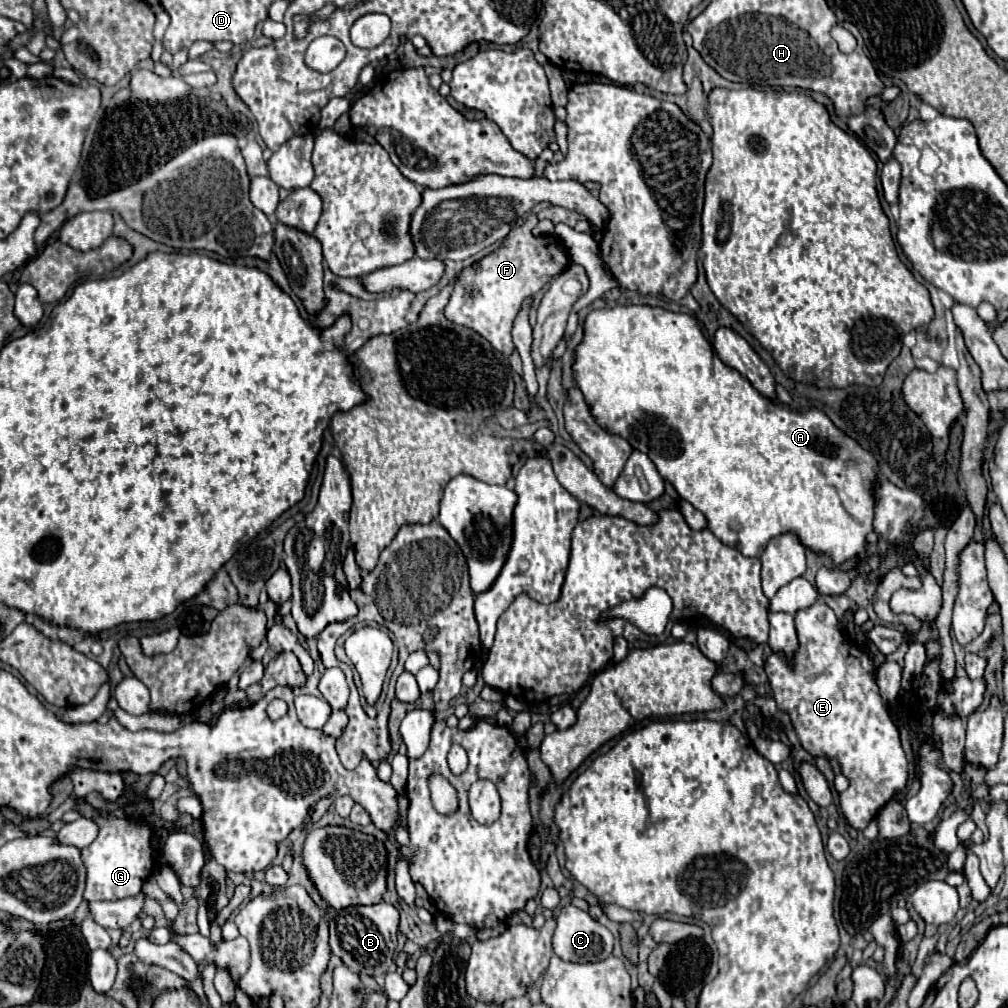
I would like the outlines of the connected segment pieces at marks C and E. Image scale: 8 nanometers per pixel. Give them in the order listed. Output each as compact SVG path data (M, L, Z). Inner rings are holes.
M565 905L557 915L557 929L553 933L553 951L563 961L571 961L571 963L601 961L607 959L613 951L613 935L607 927L595 921L587 911L575 905Z
M815 603L807 609L799 609L799 613L795 613L795 627L799 633L799 651L793 657L793 667L787 665L785 657L779 653L769 655L765 661L765 673L773 699L781 711L789 713L793 729L807 753L839 761L841 773L849 779L847 791L839 795L839 809L853 829L863 831L877 817L881 807L907 785L909 767L901 747L899 729L893 723L889 707L881 699L873 659L869 653L861 651L855 641L843 635L839 629L839 619L831 607L825 603Z

